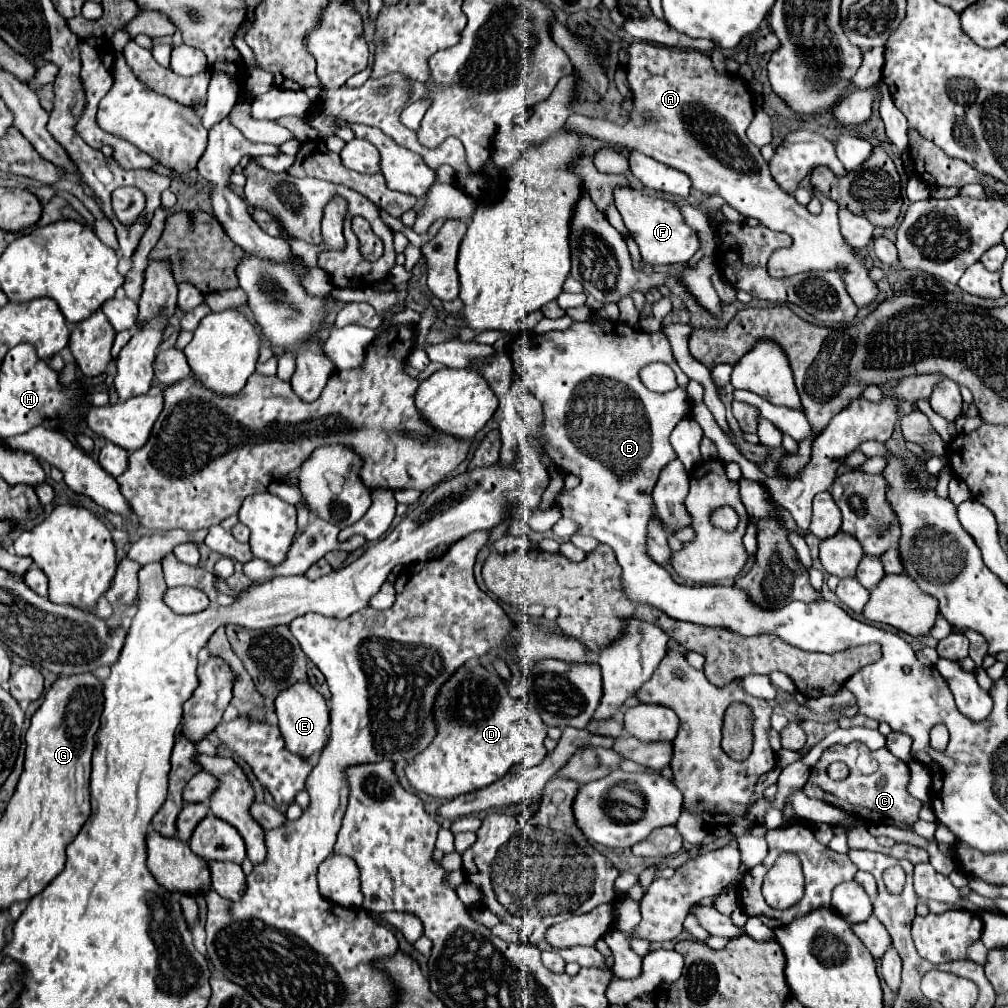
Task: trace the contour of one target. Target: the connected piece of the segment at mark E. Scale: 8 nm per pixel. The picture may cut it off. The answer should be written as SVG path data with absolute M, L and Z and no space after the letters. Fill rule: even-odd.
M299 681L287 687L287 691L281 691L275 699L275 713L279 719L279 729L285 739L285 747L299 755L299 757L313 757L317 751L321 751L327 743L327 727L329 727L329 705L309 683Z

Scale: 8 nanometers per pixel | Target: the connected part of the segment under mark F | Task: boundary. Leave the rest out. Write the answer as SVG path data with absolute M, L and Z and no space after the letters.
M629 185L627 187L615 187L613 195L615 195L615 207L621 213L625 227L629 229L629 233L633 235L633 239L639 245L643 263L649 263L649 265L687 263L697 253L697 249L701 247L697 231L685 223L681 209L673 201L645 195L643 191L637 191Z

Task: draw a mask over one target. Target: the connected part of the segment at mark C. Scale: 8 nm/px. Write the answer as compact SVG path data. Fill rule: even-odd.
M851 743L851 745L833 745L827 747L817 761L817 765L811 769L811 777L807 785L803 787L805 795L811 799L819 799L825 803L831 803L851 815L857 815L859 819L871 821L871 823L885 823L895 825L901 829L911 829L911 825L919 819L921 801L913 799L907 793L907 781L909 781L909 769L907 763L897 759L889 749L877 749L871 751L863 743ZM833 761L847 763L851 775L843 781L833 781L827 777L827 765Z

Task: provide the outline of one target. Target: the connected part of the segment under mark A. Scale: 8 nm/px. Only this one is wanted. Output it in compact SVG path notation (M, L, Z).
M635 41L629 45L629 57L627 79L635 93L633 117L623 127L615 127L611 123L601 123L601 119L571 115L563 125L565 131L579 137L601 139L611 147L639 151L667 167L679 169L689 175L693 189L705 195L721 195L745 217L757 217L761 225L789 233L793 245L771 255L767 263L769 275L791 277L805 271L827 271L837 263L843 263L849 271L845 275L847 291L855 305L871 307L877 303L879 289L875 281L869 279L861 257L845 245L839 233L839 205L813 189L823 211L821 215L811 215L795 201L795 197L779 189L759 147L747 139L745 129L755 117L755 107L751 107L751 87L743 77L717 73L711 57L695 49L675 49Z

